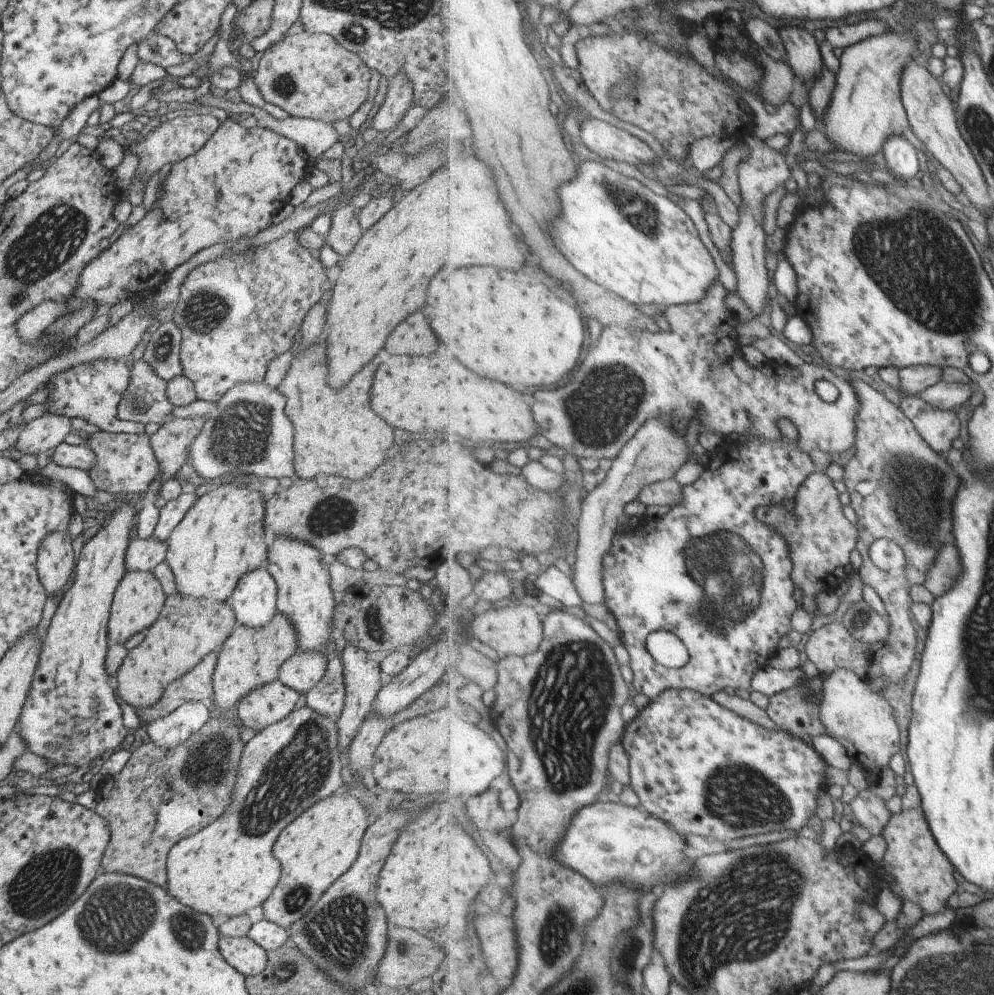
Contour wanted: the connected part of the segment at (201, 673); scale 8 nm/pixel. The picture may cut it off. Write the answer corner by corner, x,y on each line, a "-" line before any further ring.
209,652
197,666
193,666
185,676
170,682
161,693
155,705
144,709
135,709
140,725
171,714
178,706
187,701
204,702
212,698
212,676
215,666
215,652

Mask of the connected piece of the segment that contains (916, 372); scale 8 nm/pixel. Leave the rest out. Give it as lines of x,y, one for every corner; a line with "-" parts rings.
927,365
910,366
898,371
898,379
902,394
898,394
901,400
907,398
907,393
921,395
929,386
941,382
945,367

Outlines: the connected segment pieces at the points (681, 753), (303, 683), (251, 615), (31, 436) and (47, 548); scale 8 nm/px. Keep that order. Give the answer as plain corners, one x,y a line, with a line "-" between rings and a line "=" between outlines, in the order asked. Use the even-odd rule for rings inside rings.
691,689
663,691
628,724
621,743
629,755
630,785
639,795
641,805
649,814
669,823
685,837
696,834
726,843
733,838
771,832
793,830
797,833
817,810
816,794
829,785
826,775
829,764
813,745
809,746
789,731
771,730
751,722
735,711
727,710
710,696
-
717,804
727,804
727,810
717,810
-
723,812
735,814
733,820
725,820
721,816
-
723,826
729,826
729,830
721,830
=
321,651
293,653
278,668
277,678
294,691
307,692
312,689
326,671
328,656
=
257,567
244,572
237,580
237,586
231,592
229,606
233,609
237,625
260,627
277,612
276,610
276,584
271,575
263,568
=
45,413
25,424
20,430
14,449
20,454
39,454
55,448
64,442
67,434
73,432
70,418
=
66,530
47,533
36,546
36,554
34,568
39,587
47,596
59,590
71,578
75,555
69,533

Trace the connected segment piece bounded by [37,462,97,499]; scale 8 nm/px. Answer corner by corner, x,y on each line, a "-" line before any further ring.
51,462
39,469
37,474
46,476
49,481
57,481
81,496
90,496
93,499
93,494
97,491
88,474
75,467
62,467

